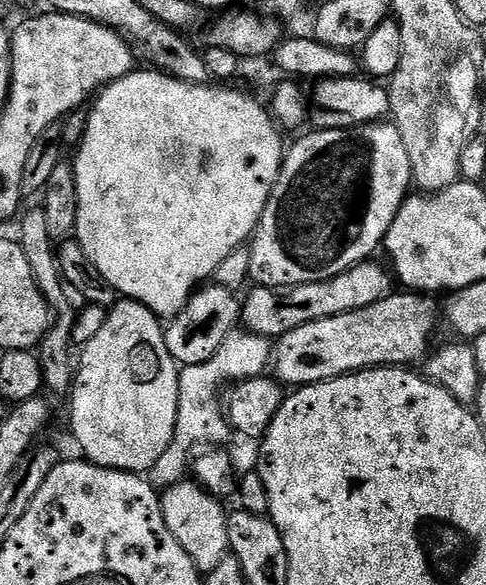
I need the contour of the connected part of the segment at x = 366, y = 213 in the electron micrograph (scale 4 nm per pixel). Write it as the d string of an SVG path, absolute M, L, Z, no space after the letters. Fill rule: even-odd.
M381 121L379 123L364 123L361 127L343 127L333 131L323 129L309 130L309 135L304 135L296 144L287 148L284 164L280 166L280 176L272 190L270 201L258 221L256 231L250 240L248 252L250 253L249 280L257 287L289 287L290 285L302 285L314 281L326 281L330 277L340 275L343 271L350 270L354 265L371 260L375 251L381 250L386 233L398 217L398 209L402 209L404 200L410 194L412 182L412 166L410 165L410 153L406 153L406 141L402 141L402 133L398 131L395 123Z

